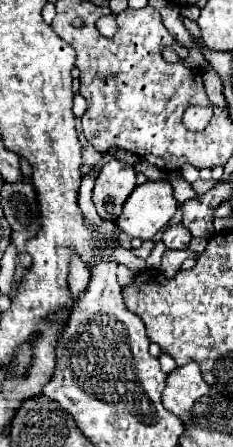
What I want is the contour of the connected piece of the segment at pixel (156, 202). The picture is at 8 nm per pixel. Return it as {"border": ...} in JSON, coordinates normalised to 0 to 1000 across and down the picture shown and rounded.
{"border":[[[712,400],[635,405],[567,427],[498,499],[558,530],[635,539],[721,503],[755,468],[764,450],[747,445],[738,414]]]}

